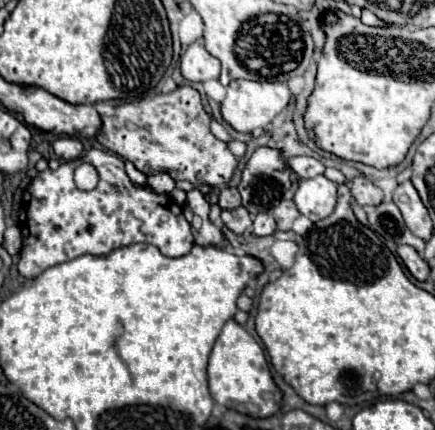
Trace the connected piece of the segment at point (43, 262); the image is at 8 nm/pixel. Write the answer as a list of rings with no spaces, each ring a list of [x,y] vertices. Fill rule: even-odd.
[[[98,148],[88,150],[84,156],[72,162],[62,162],[58,170],[46,168],[44,172],[38,172],[32,182],[26,186],[24,196],[22,196],[22,208],[20,208],[20,230],[22,230],[22,250],[20,250],[20,260],[18,260],[18,274],[24,278],[36,278],[40,276],[46,268],[56,266],[60,262],[74,260],[82,254],[108,254],[116,248],[130,246],[136,242],[148,242],[154,244],[164,256],[184,256],[190,252],[194,246],[192,230],[188,220],[182,214],[182,208],[170,200],[166,194],[156,194],[150,188],[136,188],[130,178],[124,176],[124,160],[112,152],[104,152]],[[80,164],[92,164],[96,166],[96,172],[100,174],[98,186],[90,192],[76,190],[74,184],[74,170]]]

